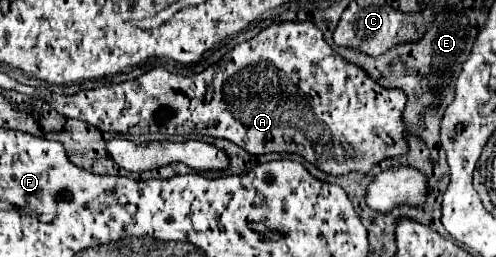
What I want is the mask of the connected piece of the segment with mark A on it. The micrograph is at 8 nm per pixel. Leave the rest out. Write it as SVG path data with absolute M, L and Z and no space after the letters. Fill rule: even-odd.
M282 22L264 28L252 40L234 46L224 58L200 74L172 74L164 68L154 68L140 78L96 88L84 90L74 96L58 96L48 90L40 90L42 96L58 114L66 118L76 118L88 122L100 132L112 134L152 134L160 132L164 136L174 136L176 132L198 132L212 138L224 138L250 154L268 154L282 152L282 136L286 130L294 130L292 138L300 148L300 154L308 162L312 160L312 148L316 152L316 166L332 176L340 176L346 172L362 172L368 174L380 160L390 156L408 154L406 140L406 124L404 124L404 106L406 94L398 88L384 88L374 82L366 70L360 66L346 62L338 52L334 52L326 40L322 30L316 28L314 22ZM306 106L314 106L314 114L306 110Z

